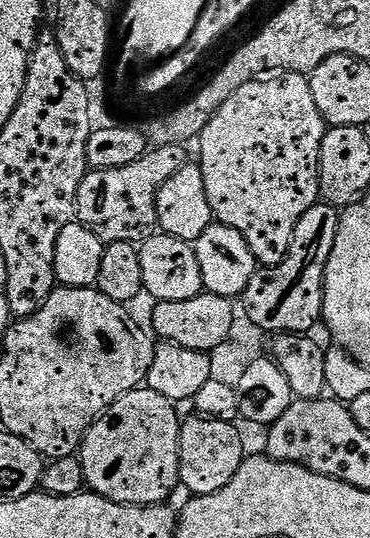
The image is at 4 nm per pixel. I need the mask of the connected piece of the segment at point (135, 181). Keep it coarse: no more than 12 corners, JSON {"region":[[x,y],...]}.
{"region":[[180,144],[132,166],[90,170],[78,215],[106,244],[159,231],[160,186],[188,162]]}

